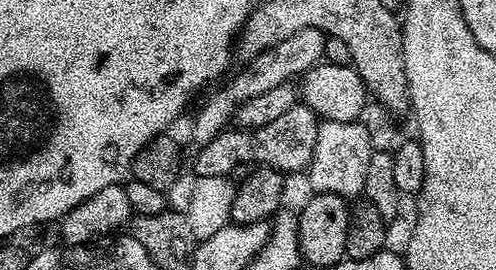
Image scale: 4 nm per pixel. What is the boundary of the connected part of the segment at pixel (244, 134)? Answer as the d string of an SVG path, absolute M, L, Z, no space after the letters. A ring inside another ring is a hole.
M298 105L283 113L283 117L271 121L271 125L224 129L211 141L196 148L192 174L196 177L229 177L237 166L245 164L270 167L282 173L304 172L313 160L318 126L319 116L311 108Z

